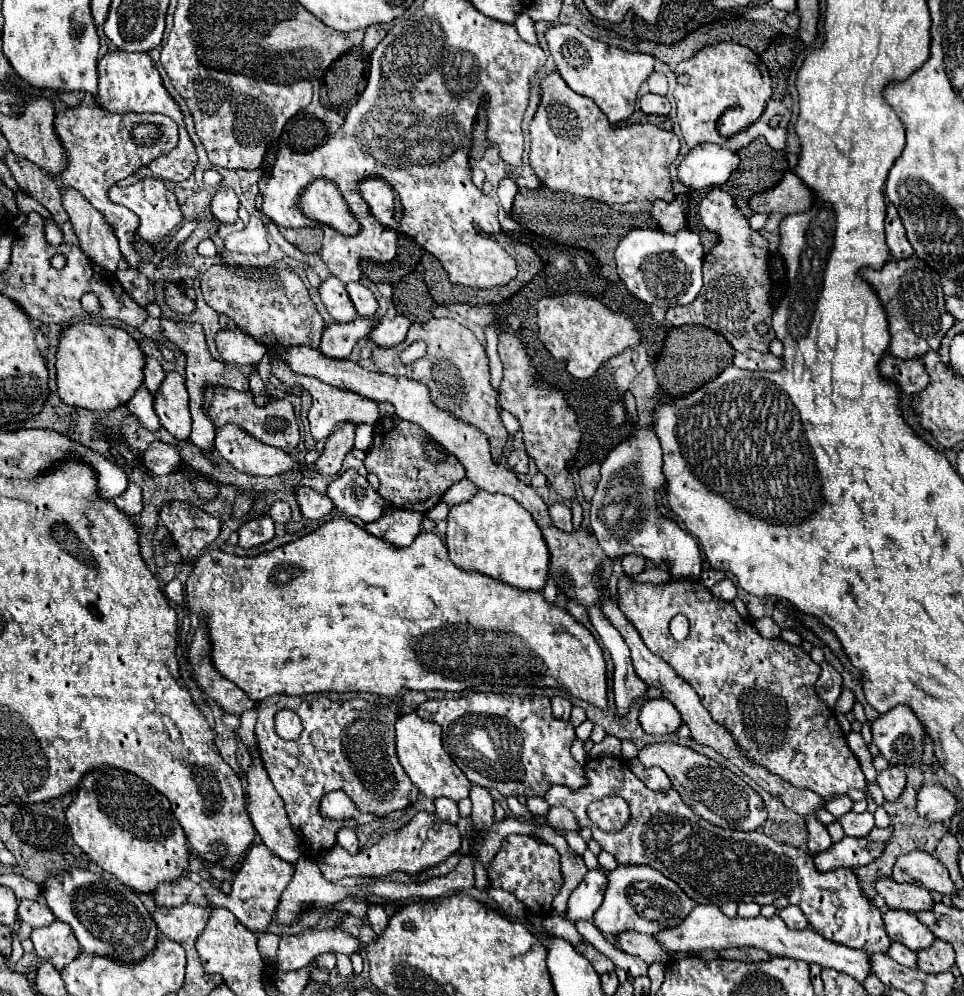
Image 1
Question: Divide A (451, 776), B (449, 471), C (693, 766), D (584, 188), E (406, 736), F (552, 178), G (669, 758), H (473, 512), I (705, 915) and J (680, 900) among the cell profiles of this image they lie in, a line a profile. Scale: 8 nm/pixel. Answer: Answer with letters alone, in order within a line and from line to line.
A E
B
C G
D F
H
I
J

